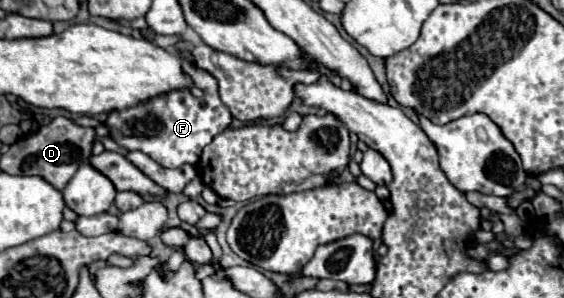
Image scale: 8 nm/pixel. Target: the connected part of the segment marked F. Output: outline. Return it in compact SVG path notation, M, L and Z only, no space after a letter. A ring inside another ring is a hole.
M183 66L191 78L195 78L195 86L203 92L201 98L195 98L191 90L187 94L179 94L179 90L171 90L171 94L159 94L159 98L149 98L147 102L139 102L139 106L131 106L127 110L109 112L105 126L109 128L109 136L127 150L139 150L149 154L155 162L165 168L179 168L181 164L197 164L203 148L225 128L231 126L231 112L219 98L217 80L207 74L207 70L199 66Z

